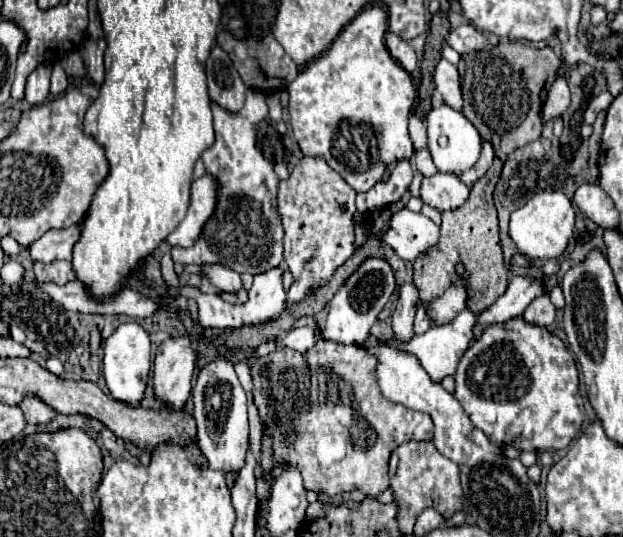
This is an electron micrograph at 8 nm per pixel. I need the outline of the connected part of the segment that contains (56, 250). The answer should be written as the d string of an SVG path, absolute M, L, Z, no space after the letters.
M81 223L69 229L47 231L33 245L29 245L31 259L41 261L41 263L49 263L57 259L71 259L73 243L79 239L79 229L81 229Z

